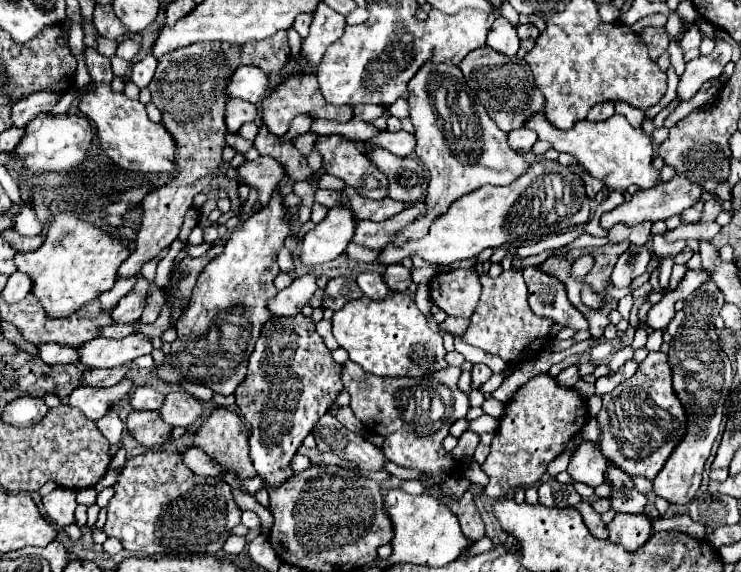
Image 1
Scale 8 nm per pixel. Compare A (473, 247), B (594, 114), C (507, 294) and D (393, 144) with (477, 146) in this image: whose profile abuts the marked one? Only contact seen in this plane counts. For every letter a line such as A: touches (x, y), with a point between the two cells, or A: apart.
A: touches (456, 200)
B: apart
C: apart
D: touches (416, 141)

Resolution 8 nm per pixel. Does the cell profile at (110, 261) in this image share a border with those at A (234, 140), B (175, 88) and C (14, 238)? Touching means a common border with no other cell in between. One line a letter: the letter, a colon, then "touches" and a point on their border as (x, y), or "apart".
A: apart
B: touches (120, 264)
C: touches (36, 248)

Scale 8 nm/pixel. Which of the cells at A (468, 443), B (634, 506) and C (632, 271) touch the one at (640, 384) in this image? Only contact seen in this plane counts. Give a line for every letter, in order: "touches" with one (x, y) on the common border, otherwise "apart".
A: apart
B: touches (620, 469)
C: apart

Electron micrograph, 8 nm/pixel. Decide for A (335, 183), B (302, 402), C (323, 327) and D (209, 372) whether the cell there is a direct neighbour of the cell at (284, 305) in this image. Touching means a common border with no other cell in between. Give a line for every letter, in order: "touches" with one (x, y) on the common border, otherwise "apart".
A: apart
B: touches (286, 316)
C: apart
D: touches (268, 303)

